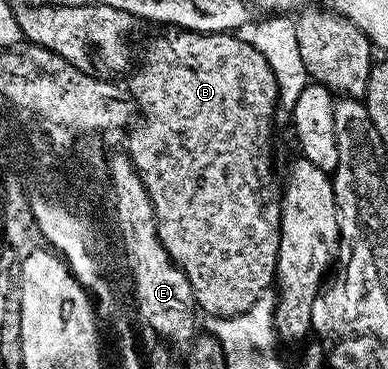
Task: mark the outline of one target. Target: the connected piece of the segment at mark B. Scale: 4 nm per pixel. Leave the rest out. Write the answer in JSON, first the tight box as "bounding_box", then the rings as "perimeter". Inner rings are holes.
{"bounding_box":[125,28,281,318],"perimeter":[[[171,28],[160,38],[155,38],[147,46],[147,55],[139,71],[131,78],[129,93],[135,100],[141,117],[130,127],[131,135],[127,138],[125,153],[130,158],[133,168],[139,173],[141,184],[149,192],[149,200],[153,200],[153,212],[157,220],[157,232],[165,252],[175,261],[180,270],[185,272],[189,284],[193,288],[195,305],[207,316],[232,318],[243,314],[262,294],[268,293],[275,282],[275,255],[279,245],[279,208],[281,190],[275,187],[275,170],[271,167],[271,129],[277,126],[276,113],[279,105],[279,88],[274,78],[273,68],[265,56],[245,39],[236,37],[234,33],[199,34],[195,30]]]}

